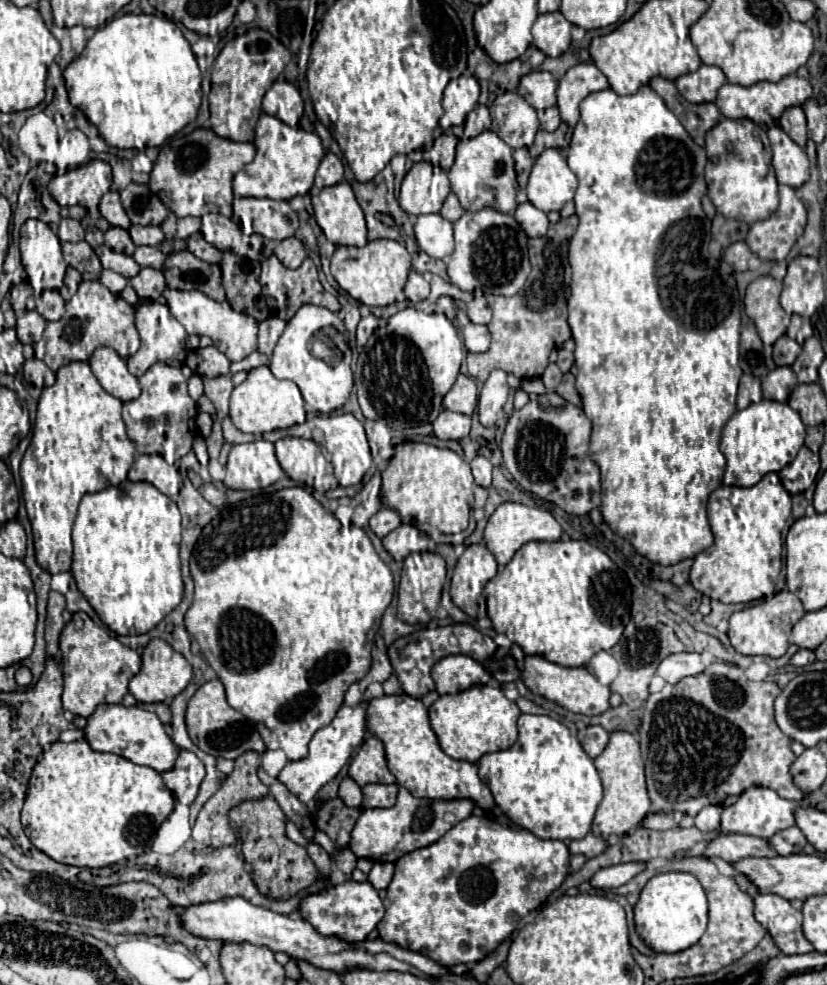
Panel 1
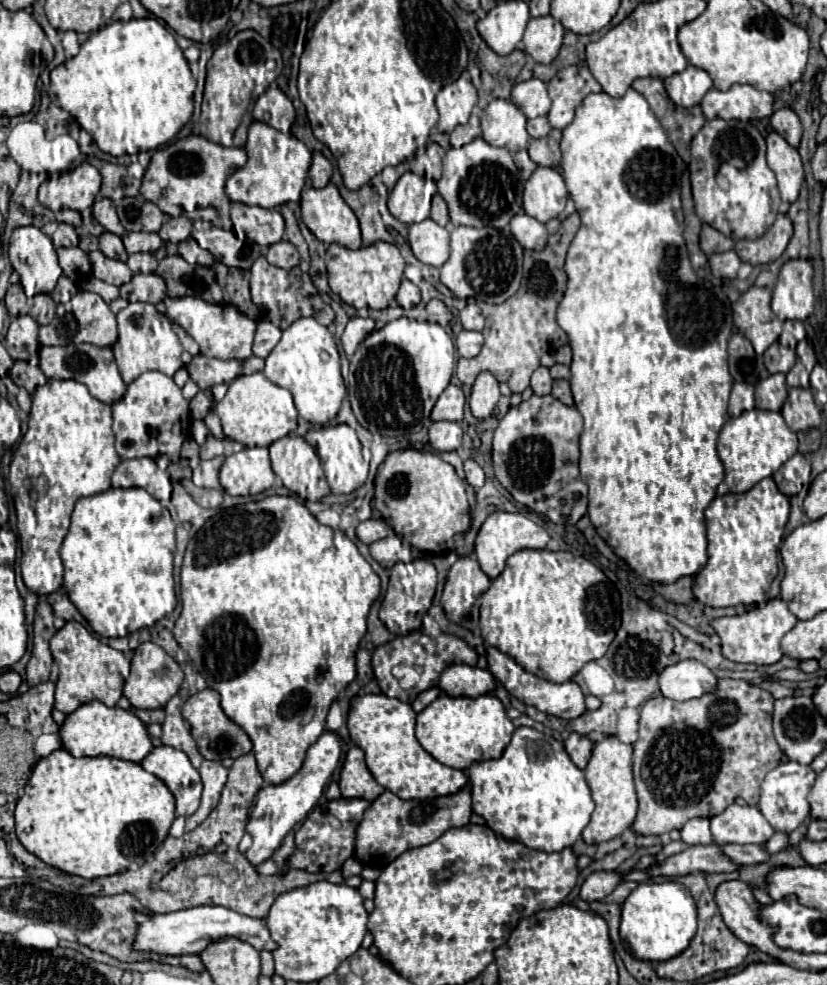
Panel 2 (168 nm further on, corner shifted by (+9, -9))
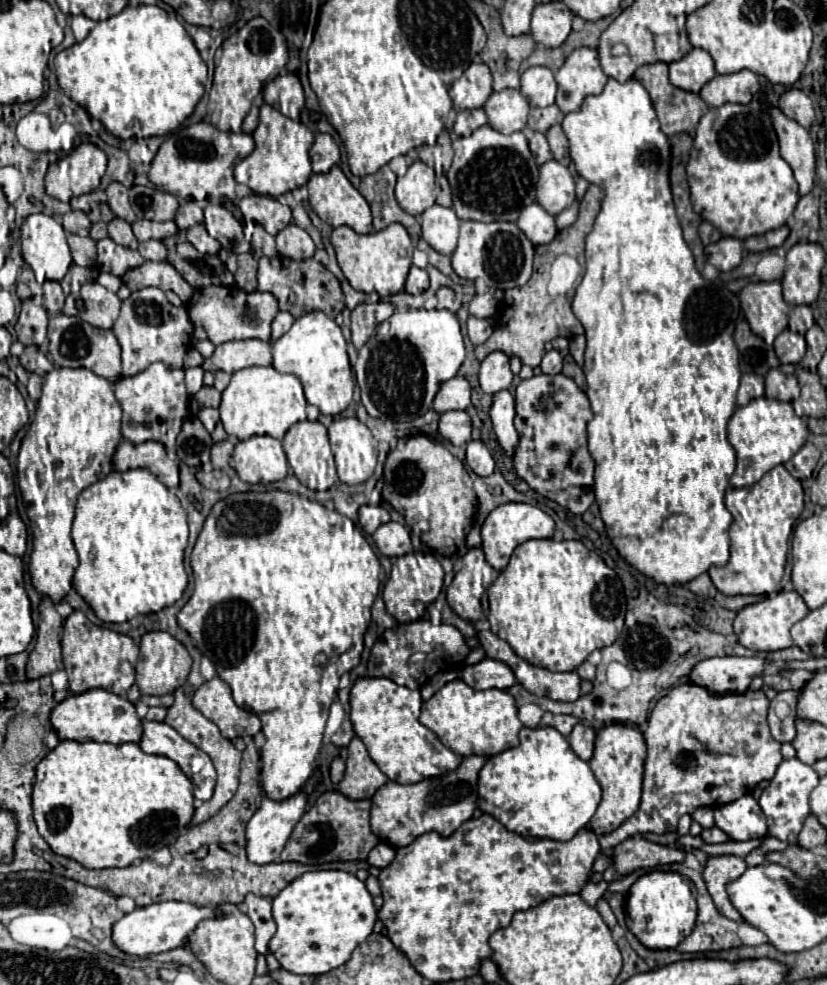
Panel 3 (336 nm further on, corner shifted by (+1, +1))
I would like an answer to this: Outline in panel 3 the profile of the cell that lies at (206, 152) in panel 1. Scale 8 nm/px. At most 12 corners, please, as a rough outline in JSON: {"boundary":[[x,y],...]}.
{"boundary":[[194,123],[160,145],[150,181],[176,197],[218,199],[236,219],[234,163],[246,133]]}

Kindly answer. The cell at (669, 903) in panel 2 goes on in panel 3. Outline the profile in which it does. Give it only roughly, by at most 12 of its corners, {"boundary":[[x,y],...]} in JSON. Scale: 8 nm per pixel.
{"boundary":[[642,875],[626,925],[648,949],[676,949],[698,915],[694,883]]}

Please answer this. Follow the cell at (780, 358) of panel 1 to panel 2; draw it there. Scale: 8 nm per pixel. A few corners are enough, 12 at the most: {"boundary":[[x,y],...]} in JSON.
{"boundary":[[774,343],[764,353],[770,373],[788,373],[794,349]]}

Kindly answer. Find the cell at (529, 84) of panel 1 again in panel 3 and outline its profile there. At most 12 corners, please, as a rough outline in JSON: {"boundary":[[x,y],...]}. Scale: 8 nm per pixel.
{"boundary":[[548,67],[522,73],[520,91],[532,107],[554,103],[558,83]]}

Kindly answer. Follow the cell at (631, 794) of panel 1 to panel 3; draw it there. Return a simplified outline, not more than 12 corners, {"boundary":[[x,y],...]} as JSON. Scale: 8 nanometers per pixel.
{"boundary":[[630,725],[596,733],[588,761],[602,803],[600,837],[640,807],[646,743]]}

